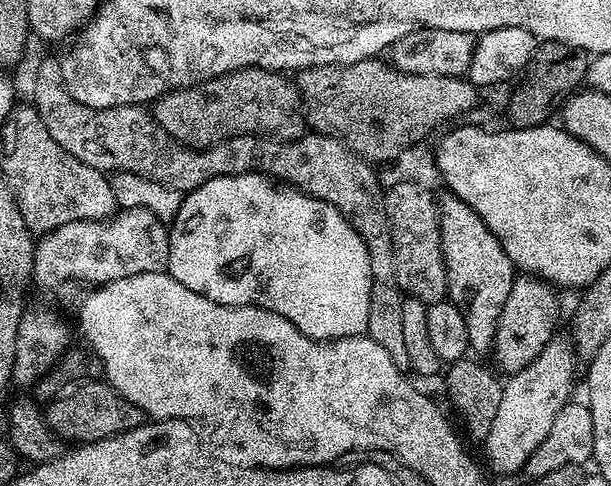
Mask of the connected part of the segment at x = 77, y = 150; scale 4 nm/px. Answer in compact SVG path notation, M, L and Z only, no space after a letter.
M55 56L48 57L36 69L36 78L32 81L31 104L35 105L38 115L42 115L42 123L46 123L46 131L56 140L58 147L74 159L86 163L90 167L99 169L108 175L133 173L151 181L162 183L171 189L187 191L196 189L215 177L226 175L242 175L243 173L263 173L277 183L288 187L295 187L300 192L310 195L319 201L330 203L356 229L356 236L366 243L367 253L370 255L370 271L372 272L372 286L370 287L370 311L368 312L368 331L366 336L374 339L374 343L382 343L386 351L390 351L390 359L401 367L407 366L406 343L402 343L402 303L405 294L400 292L396 282L396 268L394 255L396 248L392 246L392 228L390 219L386 215L384 202L385 190L380 189L380 181L371 164L359 157L349 145L344 145L336 137L327 137L325 133L315 131L305 132L297 141L274 141L270 137L258 135L238 135L234 139L226 139L222 143L213 145L210 149L192 149L180 141L173 141L172 136L156 121L151 112L142 105L119 105L95 109L86 107L86 103L78 103L70 91L66 91L60 62Z

